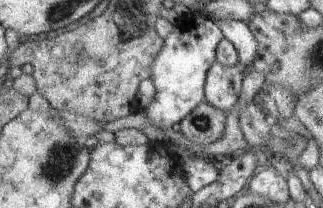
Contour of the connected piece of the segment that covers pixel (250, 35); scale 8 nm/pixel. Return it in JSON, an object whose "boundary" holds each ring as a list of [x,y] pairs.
{"boundary":[[[216,21],[223,30],[225,38],[238,49],[240,65],[244,68],[255,64],[259,56],[259,42],[246,21]]]}

